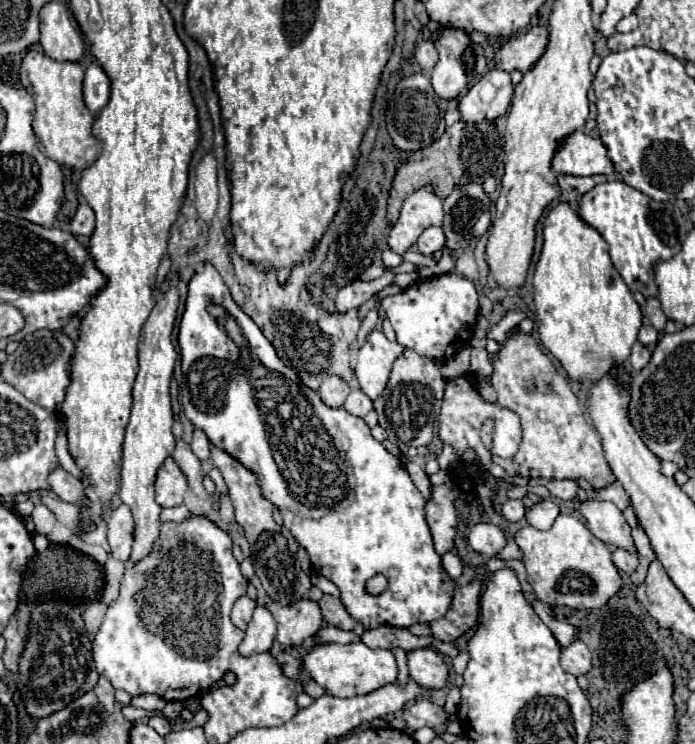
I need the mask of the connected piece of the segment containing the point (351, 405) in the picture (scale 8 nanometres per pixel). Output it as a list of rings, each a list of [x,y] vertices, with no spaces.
[[[354,389],[344,401],[344,409],[350,411],[352,415],[364,417],[368,411],[372,411],[372,399],[368,395],[364,395],[362,389]]]

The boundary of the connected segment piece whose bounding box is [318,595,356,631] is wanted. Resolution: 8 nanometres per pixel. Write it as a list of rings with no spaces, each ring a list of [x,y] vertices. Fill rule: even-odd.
[[[324,595],[320,601],[318,601],[320,609],[322,609],[322,615],[326,619],[328,625],[334,625],[338,629],[344,629],[344,631],[350,631],[356,623],[354,619],[348,615],[348,611],[344,609],[342,601],[338,597],[332,597],[332,595]]]

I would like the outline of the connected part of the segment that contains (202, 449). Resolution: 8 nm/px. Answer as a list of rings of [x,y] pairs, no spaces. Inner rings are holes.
[[[196,429],[194,431],[194,439],[192,439],[192,451],[200,461],[208,461],[210,459],[210,441],[206,437],[204,431]]]

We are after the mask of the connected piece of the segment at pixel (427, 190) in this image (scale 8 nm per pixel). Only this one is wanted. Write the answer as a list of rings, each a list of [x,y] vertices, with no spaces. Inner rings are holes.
[[[422,187],[412,193],[400,211],[396,225],[388,233],[388,245],[394,253],[404,255],[420,237],[420,233],[430,225],[442,225],[444,211],[442,199],[438,199],[432,187]]]

